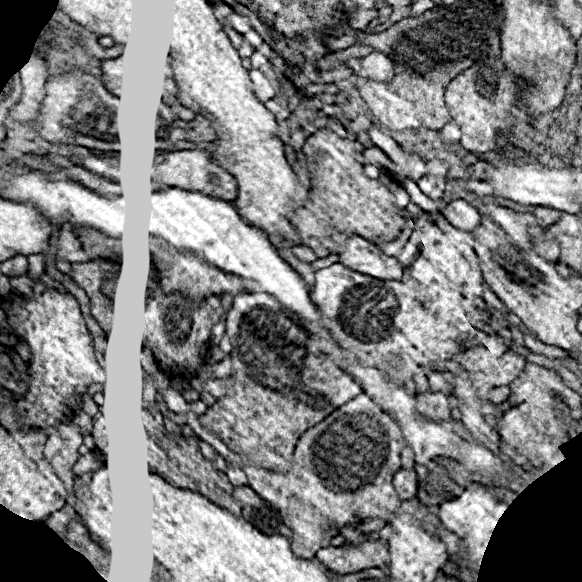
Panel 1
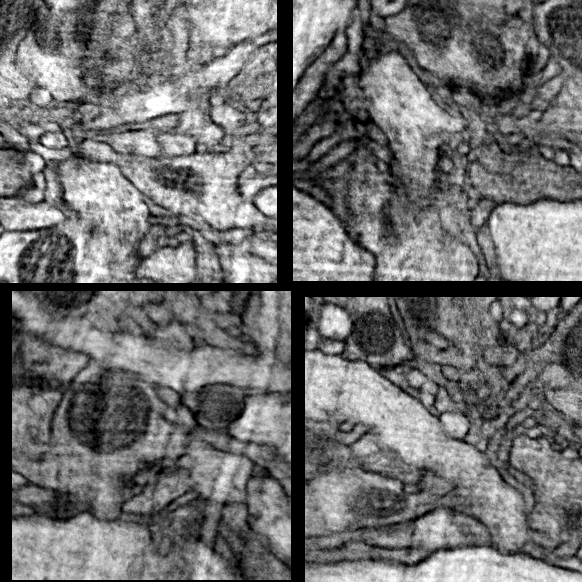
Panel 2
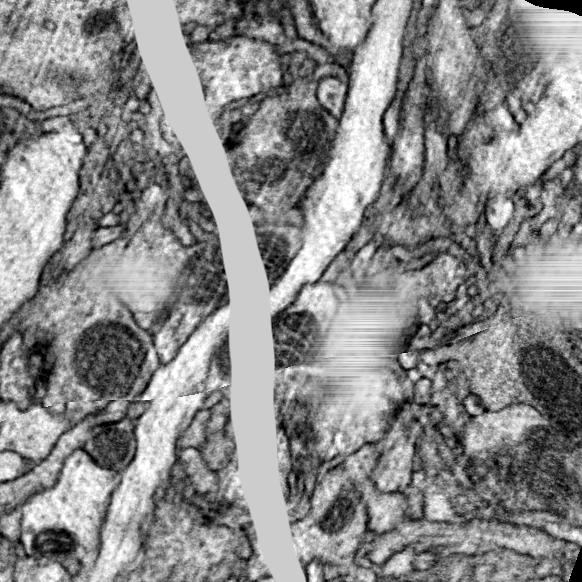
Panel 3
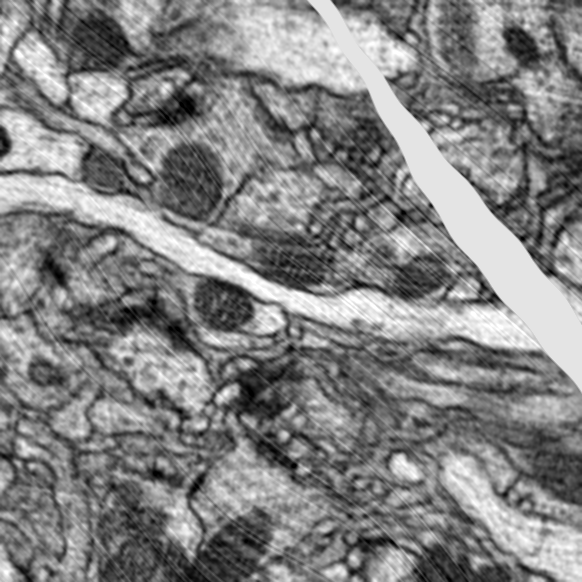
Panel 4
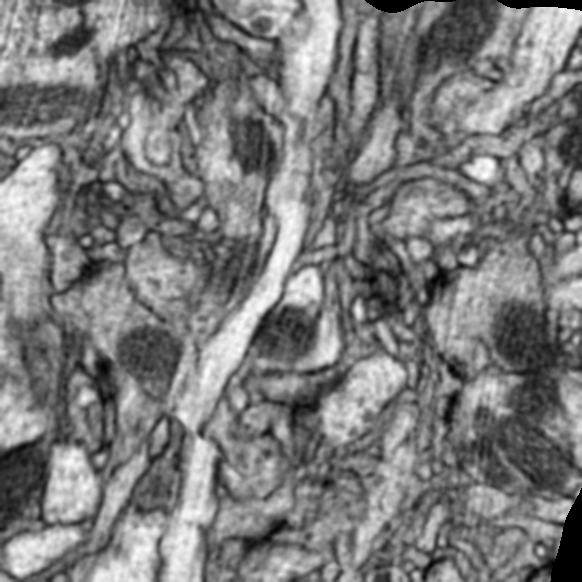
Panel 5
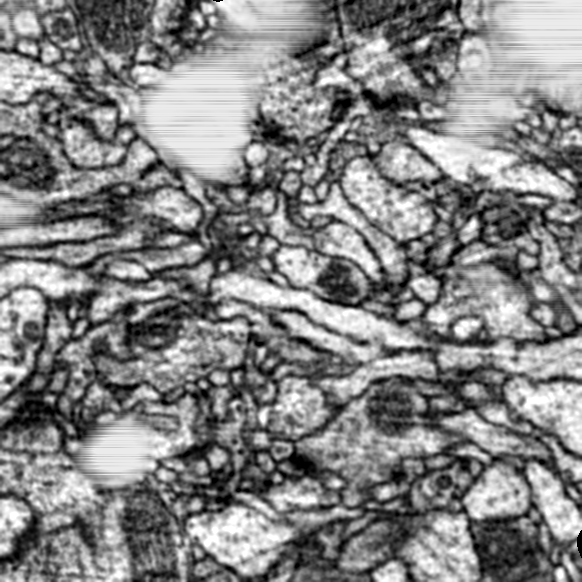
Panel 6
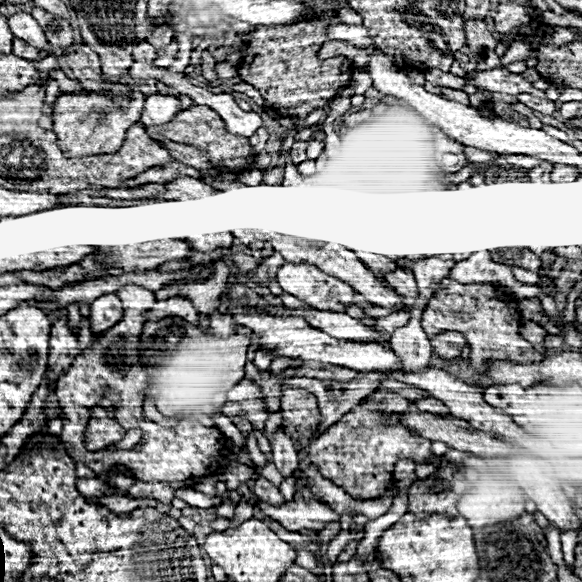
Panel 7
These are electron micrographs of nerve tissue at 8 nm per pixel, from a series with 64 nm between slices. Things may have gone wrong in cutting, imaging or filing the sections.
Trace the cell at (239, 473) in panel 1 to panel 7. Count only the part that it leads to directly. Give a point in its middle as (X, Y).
(286, 457)

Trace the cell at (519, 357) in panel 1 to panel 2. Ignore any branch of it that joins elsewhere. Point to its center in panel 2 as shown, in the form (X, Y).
(210, 270)

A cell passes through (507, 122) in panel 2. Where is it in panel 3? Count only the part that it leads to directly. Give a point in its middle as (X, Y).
(92, 353)

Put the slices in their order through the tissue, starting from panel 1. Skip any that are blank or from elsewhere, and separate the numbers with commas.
1, 2, 3, 4, 5, 6, 7

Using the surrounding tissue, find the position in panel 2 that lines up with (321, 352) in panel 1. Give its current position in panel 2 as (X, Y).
(36, 334)

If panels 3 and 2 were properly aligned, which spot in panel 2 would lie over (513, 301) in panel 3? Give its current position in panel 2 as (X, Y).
(522, 381)

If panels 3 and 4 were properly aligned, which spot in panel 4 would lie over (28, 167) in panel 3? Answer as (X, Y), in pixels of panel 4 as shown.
(361, 30)

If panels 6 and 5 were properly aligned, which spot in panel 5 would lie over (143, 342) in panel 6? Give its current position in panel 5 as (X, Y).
(245, 137)

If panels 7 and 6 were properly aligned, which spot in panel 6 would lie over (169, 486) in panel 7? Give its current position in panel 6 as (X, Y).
(155, 458)

